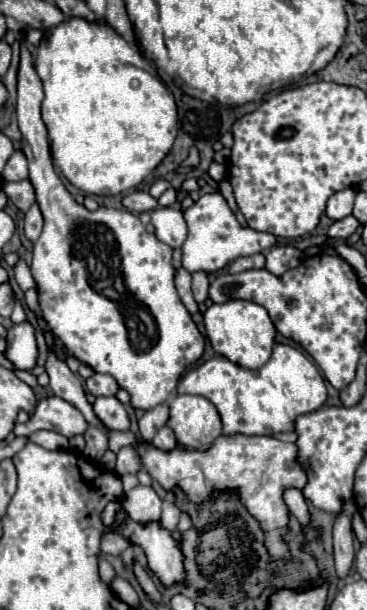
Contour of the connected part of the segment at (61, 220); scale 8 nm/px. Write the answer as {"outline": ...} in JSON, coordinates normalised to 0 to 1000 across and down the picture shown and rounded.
{"outline":[[[54,51],[54,113],[46,130],[44,189],[60,218],[60,248],[76,261],[76,293],[93,303],[98,333],[120,352],[120,379],[93,398],[82,434],[114,516],[191,582],[251,602],[262,611],[305,615],[322,631],[354,644],[360,667],[403,674],[458,657],[490,615],[556,579],[556,554],[485,487],[480,441],[469,438],[469,405],[403,382],[365,349],[294,339],[240,346],[180,313],[136,257],[125,205],[109,192],[109,169],[120,162],[114,133],[93,116],[82,84],[65,77],[65,51]]]}

